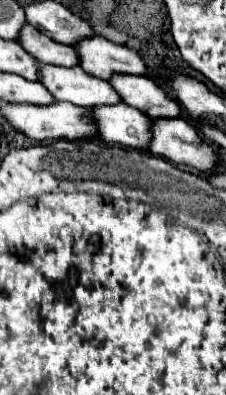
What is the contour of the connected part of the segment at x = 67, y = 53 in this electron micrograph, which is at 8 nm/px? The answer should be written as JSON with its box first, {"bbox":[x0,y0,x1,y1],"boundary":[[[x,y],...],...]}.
{"bbox":[16,25,78,67],"boundary":[[[32,25],[22,27],[22,35],[18,35],[16,41],[38,63],[52,63],[52,65],[62,65],[62,67],[74,67],[74,65],[78,65],[78,57],[76,57],[76,53],[74,53],[72,47],[52,41],[50,37],[42,35]]]}

